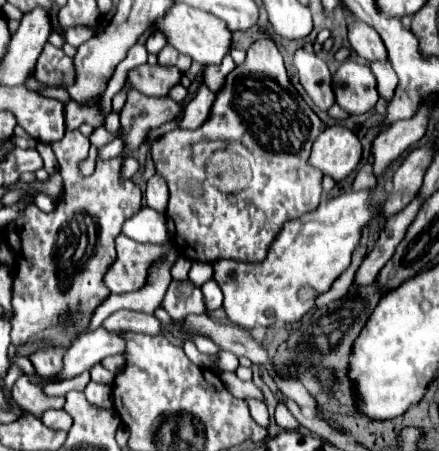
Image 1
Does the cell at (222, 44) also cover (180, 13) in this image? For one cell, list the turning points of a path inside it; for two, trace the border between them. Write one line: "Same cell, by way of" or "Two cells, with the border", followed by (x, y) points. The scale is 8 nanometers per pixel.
Same cell, by way of (220, 37), (193, 21)

